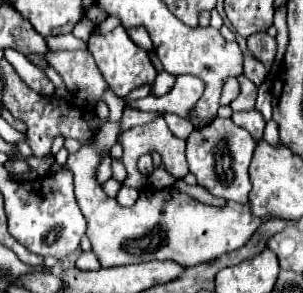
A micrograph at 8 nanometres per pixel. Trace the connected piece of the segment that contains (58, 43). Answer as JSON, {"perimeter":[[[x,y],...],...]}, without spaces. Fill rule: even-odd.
{"perimeter":[[[73,33],[67,35],[57,35],[57,37],[49,37],[49,47],[55,49],[85,49],[87,43],[81,43]]]}

